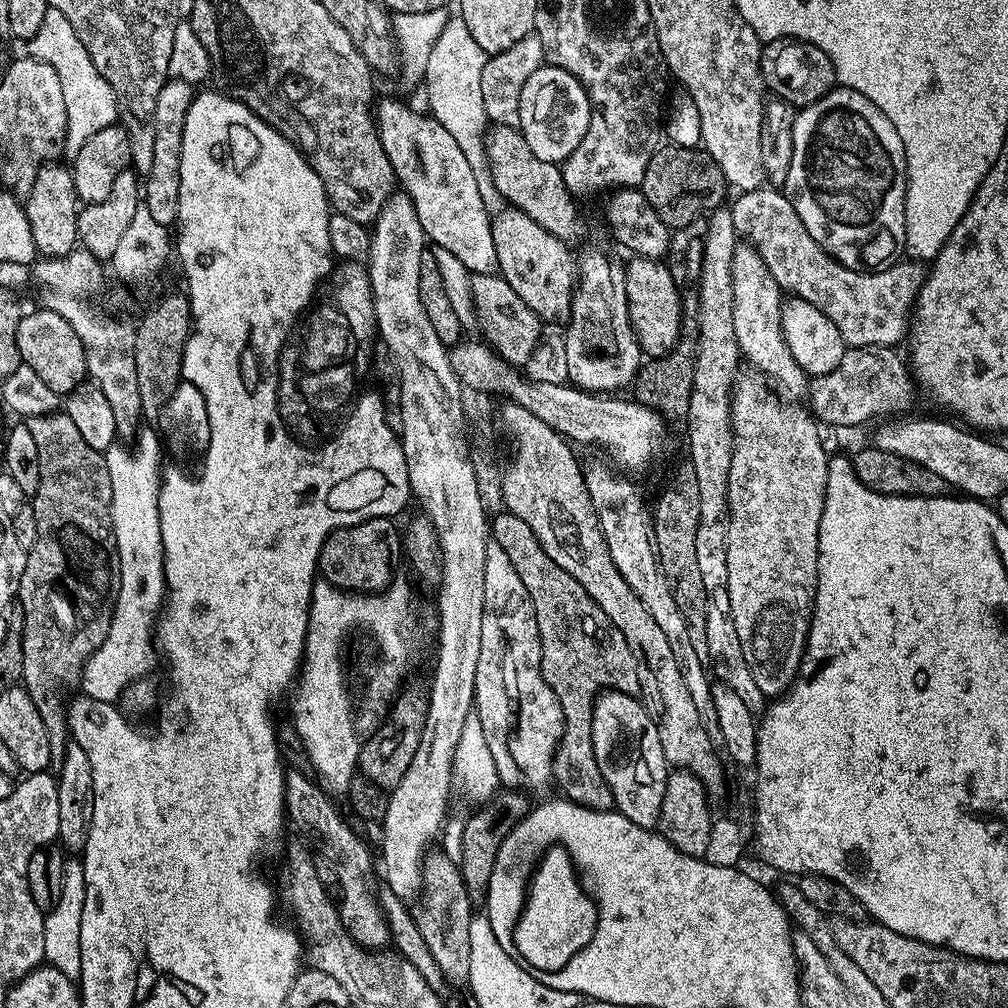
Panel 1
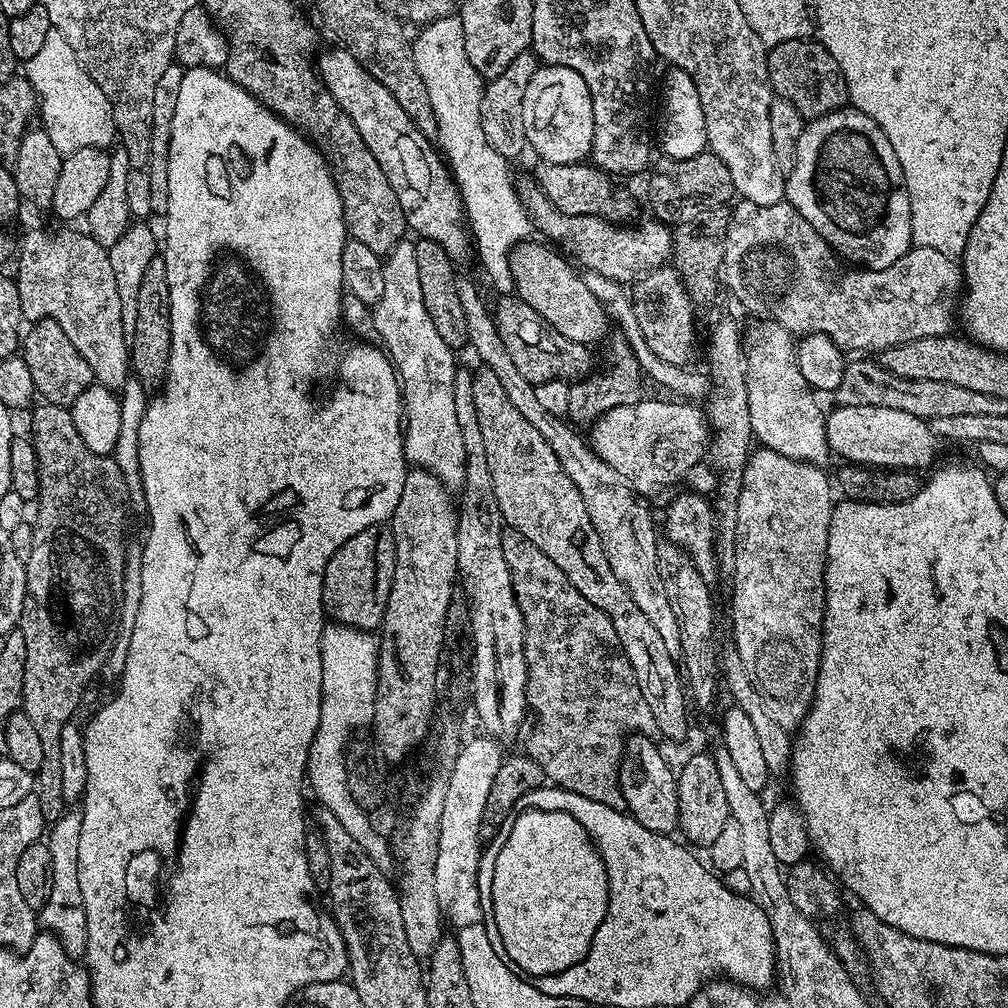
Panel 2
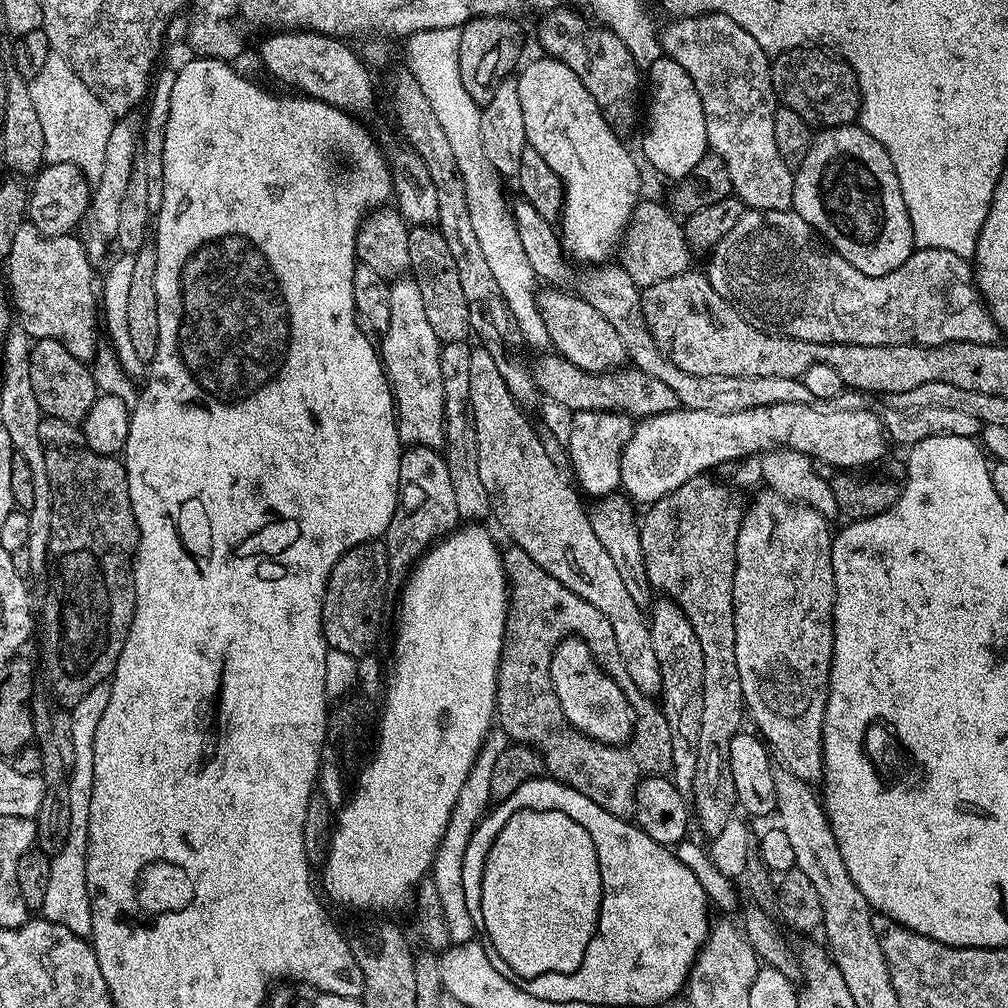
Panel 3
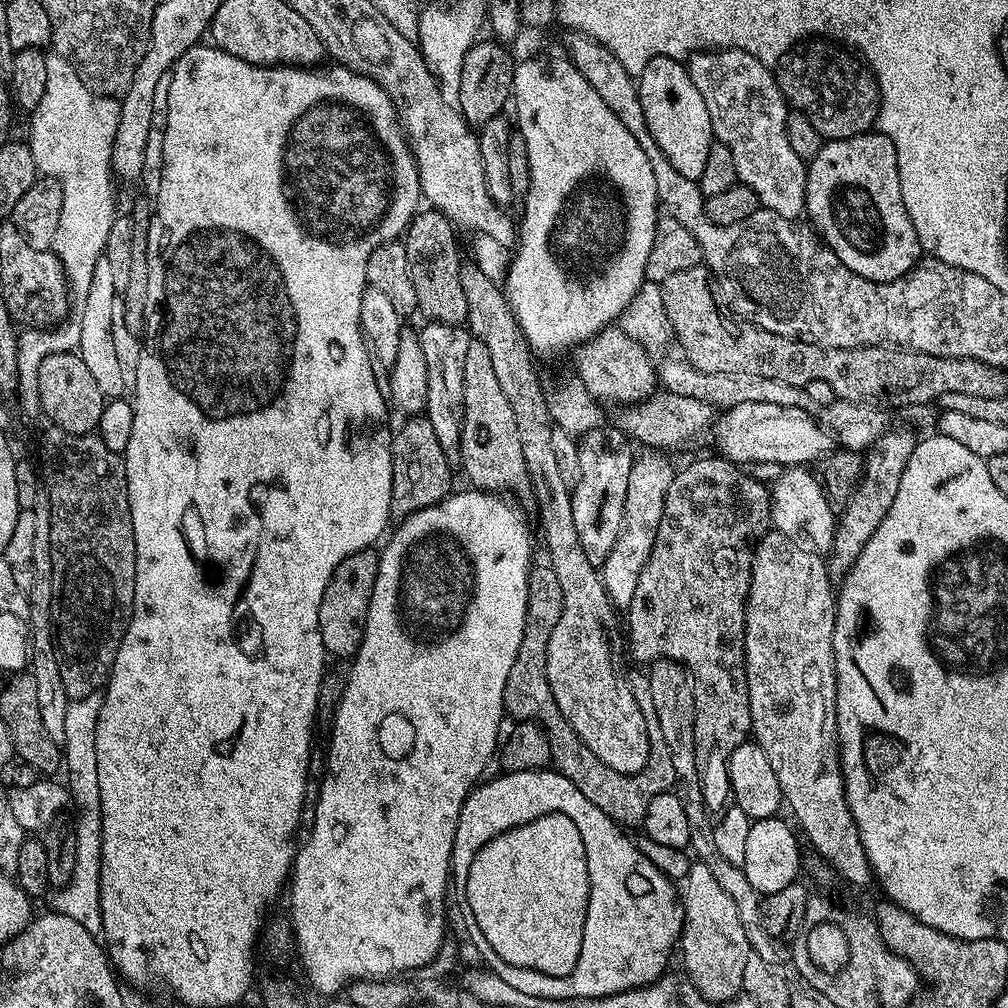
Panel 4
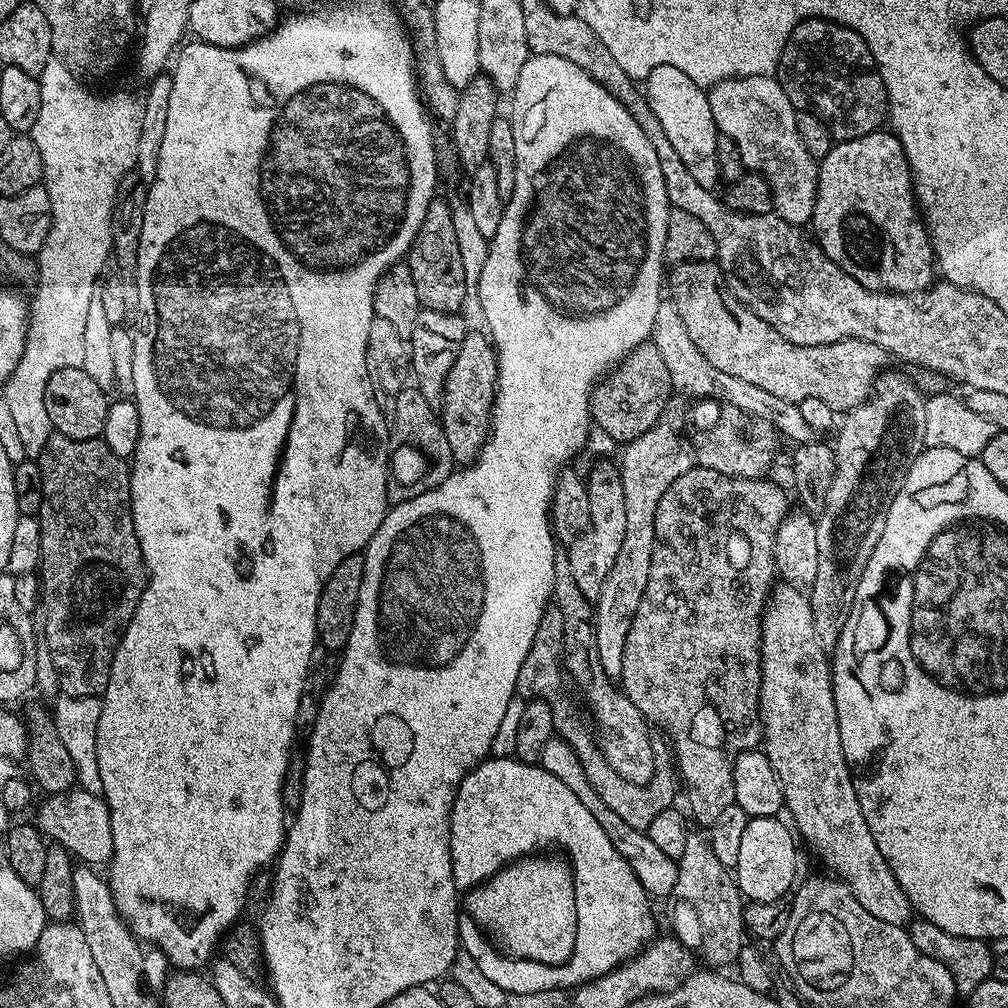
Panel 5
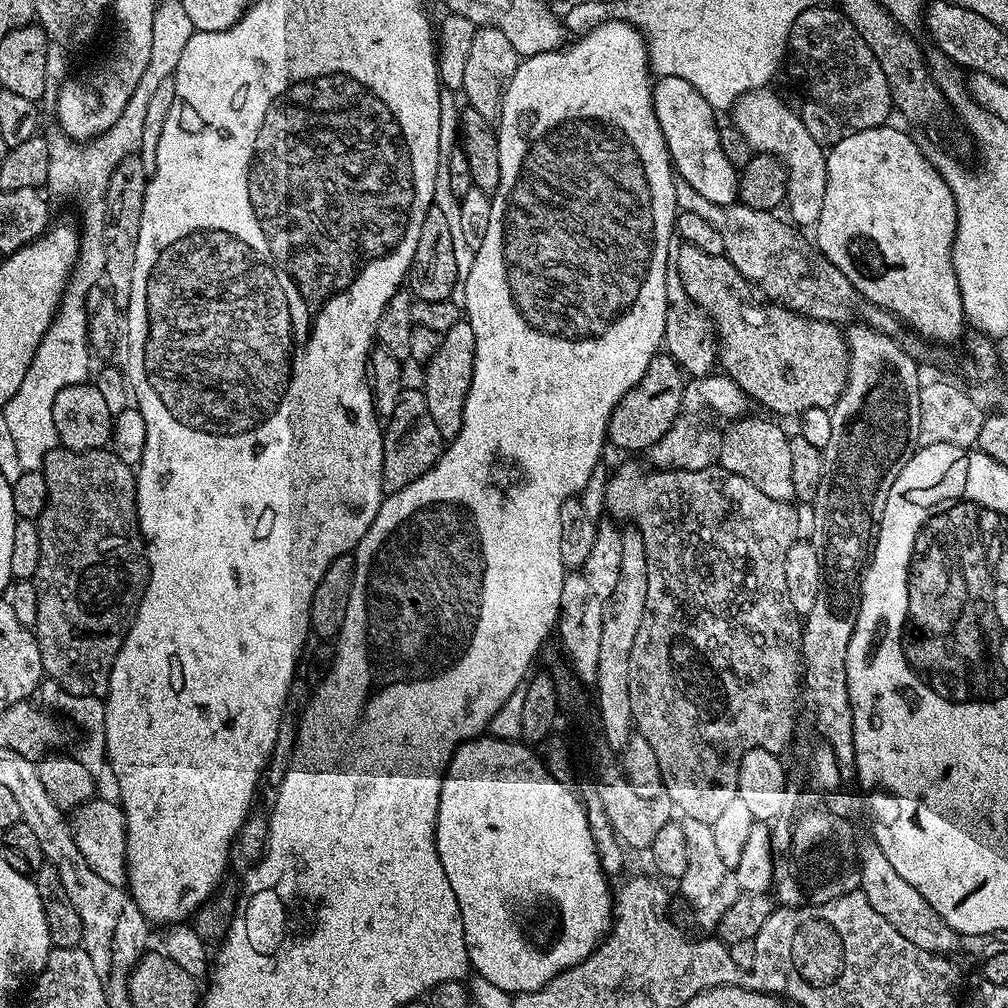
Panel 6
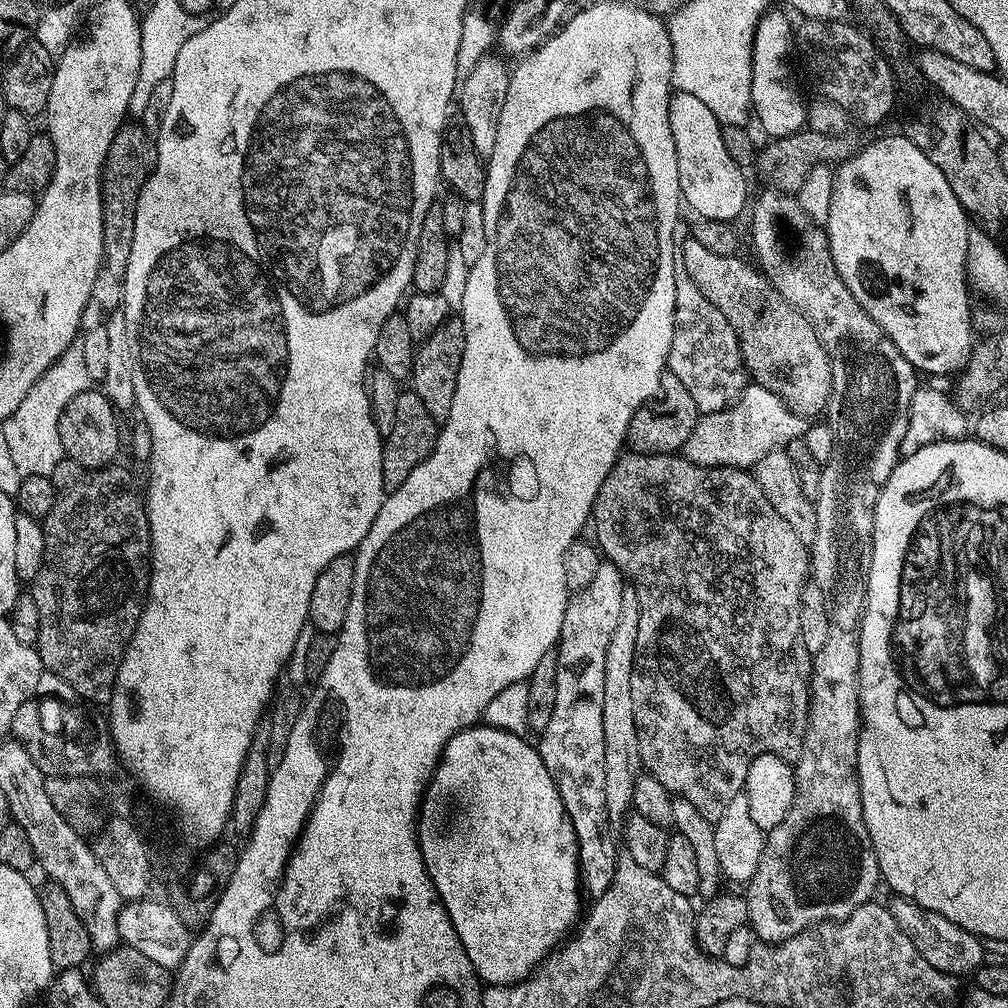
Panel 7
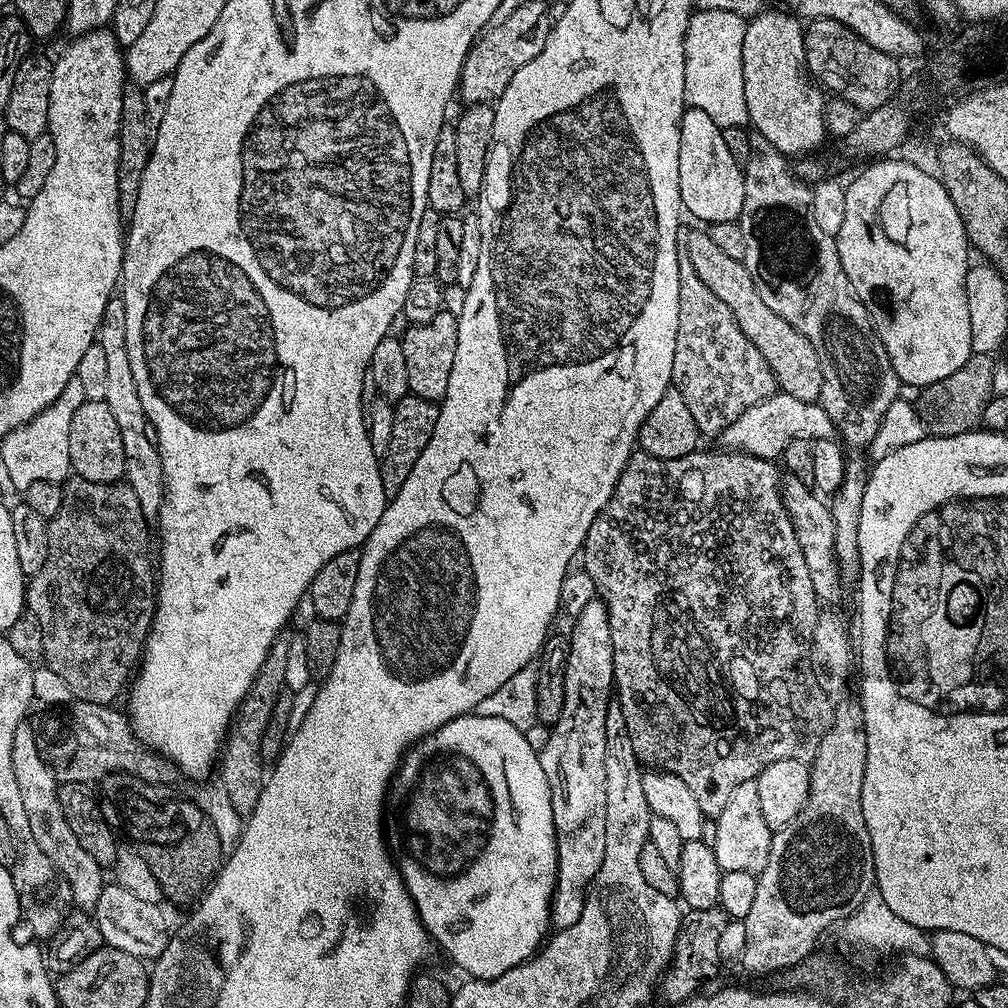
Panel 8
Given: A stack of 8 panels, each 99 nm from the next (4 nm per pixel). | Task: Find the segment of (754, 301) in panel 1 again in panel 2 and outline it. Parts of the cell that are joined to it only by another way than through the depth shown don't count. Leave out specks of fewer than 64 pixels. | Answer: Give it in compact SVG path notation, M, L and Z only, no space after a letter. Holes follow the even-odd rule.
M771 318L746 332L747 372L746 392L753 437L763 447L784 457L824 464L830 457L825 422L827 415L817 399L819 397L798 370L797 341L793 333Z

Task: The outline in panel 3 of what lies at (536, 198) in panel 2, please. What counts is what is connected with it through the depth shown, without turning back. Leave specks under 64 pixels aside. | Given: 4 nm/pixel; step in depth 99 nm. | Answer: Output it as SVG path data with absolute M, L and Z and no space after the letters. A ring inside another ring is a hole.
M644 198L636 206L634 227L627 241L629 244L624 252L622 267L641 290L654 286L654 282L663 282L666 278L674 278L689 271L691 264L688 263L694 255L684 233L683 223L678 219L677 213L667 203L664 204Z

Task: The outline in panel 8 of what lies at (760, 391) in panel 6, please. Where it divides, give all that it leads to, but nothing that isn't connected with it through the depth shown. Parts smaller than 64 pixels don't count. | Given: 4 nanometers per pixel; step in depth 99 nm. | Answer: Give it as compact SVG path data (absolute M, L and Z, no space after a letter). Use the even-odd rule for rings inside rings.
M706 230L689 231L686 239L683 240L682 246L690 253L691 262L694 270L698 270L698 278L730 306L730 314L738 322L742 334L758 346L758 354L766 358L770 370L776 379L776 387L779 391L790 394L790 398L802 398L802 402L811 400L819 401L822 394L822 370L818 362L818 354L814 354L814 346L786 318L778 318L766 302L762 302L762 294L758 294L758 286L754 286L754 278L746 270L743 260L729 258L718 245L710 238Z

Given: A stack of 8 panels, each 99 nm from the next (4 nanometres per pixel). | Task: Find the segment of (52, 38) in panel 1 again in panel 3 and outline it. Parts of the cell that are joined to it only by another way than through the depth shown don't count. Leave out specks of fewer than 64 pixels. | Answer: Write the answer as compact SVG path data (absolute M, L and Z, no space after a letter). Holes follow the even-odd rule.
M59 54L46 58L46 66L29 83L34 107L38 110L38 119L42 122L45 139L44 159L49 164L70 162L82 170L89 181L95 182L102 174L102 161L106 158L106 141L110 139L110 130L114 118L102 106L95 92L82 82L82 78L72 70L72 64Z

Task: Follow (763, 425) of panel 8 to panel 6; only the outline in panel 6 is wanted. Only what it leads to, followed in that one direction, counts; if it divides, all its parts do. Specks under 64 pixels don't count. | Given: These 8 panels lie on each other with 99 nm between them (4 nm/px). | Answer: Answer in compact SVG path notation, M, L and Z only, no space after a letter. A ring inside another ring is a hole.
M709 374L689 379L684 385L684 397L678 418L674 418L670 430L666 430L666 434L662 434L662 438L658 438L658 442L654 442L654 446L646 453L647 459L652 459L651 467L669 472L713 467L722 436L719 431L716 433L712 429L712 412L716 416L725 416L725 421L732 422L743 417L748 407L750 407L748 397L729 376Z

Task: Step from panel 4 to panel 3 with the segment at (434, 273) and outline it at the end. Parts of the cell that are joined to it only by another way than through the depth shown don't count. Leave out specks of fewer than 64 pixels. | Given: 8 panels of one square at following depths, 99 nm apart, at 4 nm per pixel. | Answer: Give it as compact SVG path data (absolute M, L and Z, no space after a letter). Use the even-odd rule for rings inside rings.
M409 227L408 249L412 263L410 276L416 281L418 290L422 290L422 307L426 310L426 318L434 329L434 334L438 334L438 338L444 344L467 341L473 335L470 326L470 306L466 306L466 298L462 295L454 254L450 254L446 238L442 238L439 227Z

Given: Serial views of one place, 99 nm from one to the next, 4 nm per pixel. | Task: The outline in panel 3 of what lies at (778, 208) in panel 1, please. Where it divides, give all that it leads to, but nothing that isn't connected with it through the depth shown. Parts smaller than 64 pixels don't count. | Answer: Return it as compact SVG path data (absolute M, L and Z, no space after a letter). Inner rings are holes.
M755 210L745 211L744 217L726 234L726 238L719 240L711 249L712 261L706 267L708 281L718 290L745 320L755 324L756 327L771 330L777 336L789 336L795 340L805 340L815 344L857 344L858 346L886 346L887 344L919 344L921 348L926 346L938 346L952 342L974 342L975 344L994 344L1001 339L1000 327L992 316L991 309L982 299L980 289L977 288L974 279L974 268L965 257L958 254L950 254L950 250L934 250L933 248L916 248L898 270L894 270L885 276L867 276L862 274L846 258L831 251L823 239L806 223L799 214L794 211L786 212L758 212Z

